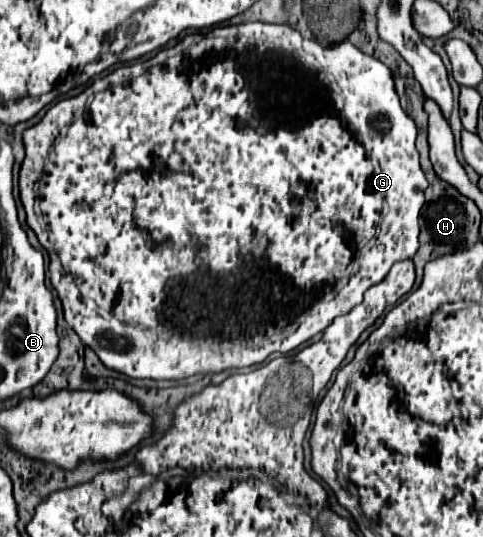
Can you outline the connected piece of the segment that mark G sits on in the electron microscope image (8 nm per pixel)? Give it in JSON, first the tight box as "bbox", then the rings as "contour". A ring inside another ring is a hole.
{"bbox":[19,23,429,379],"contour":[[[241,23],[241,25],[227,25],[227,27],[217,27],[211,29],[207,33],[195,33],[195,35],[187,35],[185,39],[181,39],[175,47],[171,49],[163,49],[159,51],[153,59],[147,59],[143,63],[135,63],[129,67],[119,67],[113,73],[93,81],[91,87],[87,87],[81,95],[73,97],[73,99],[65,99],[61,103],[57,103],[55,107],[51,107],[47,111],[47,115],[33,127],[29,127],[23,133],[23,143],[25,143],[25,161],[21,165],[21,173],[19,173],[19,183],[23,183],[23,193],[27,193],[25,205],[29,205],[29,209],[25,209],[27,213],[27,225],[31,229],[35,229],[37,237],[41,239],[41,243],[47,247],[49,255],[51,255],[51,265],[49,265],[49,273],[51,273],[51,285],[57,289],[59,299],[63,303],[63,313],[65,313],[65,321],[67,325],[71,325],[77,335],[81,337],[81,341],[85,345],[89,345],[97,357],[103,361],[105,367],[115,369],[127,377],[135,377],[135,379],[183,379],[189,375],[207,375],[207,373],[219,373],[223,369],[231,369],[231,367],[251,367],[251,365],[259,365],[263,363],[271,353],[291,353],[295,351],[299,345],[311,341],[315,335],[323,333],[325,327],[329,327],[333,323],[335,317],[345,315],[347,311],[351,311],[357,303],[361,303],[363,293],[373,287],[375,283],[381,283],[387,273],[391,271],[391,267],[403,259],[413,259],[413,255],[419,249],[419,211],[425,203],[423,191],[427,189],[429,181],[419,165],[419,151],[415,147],[415,139],[417,139],[417,127],[415,121],[401,109],[399,105],[399,97],[395,93],[393,87],[393,77],[387,65],[383,65],[381,61],[377,61],[375,57],[363,53],[361,49],[357,49],[355,45],[351,45],[349,41],[337,43],[333,47],[323,47],[317,41],[305,39],[301,37],[299,31],[291,29],[289,25],[269,25],[269,23]],[[33,185],[37,185],[37,195],[39,195],[39,211],[41,211],[41,219],[37,215],[37,211],[33,209],[35,201],[35,189]],[[355,259],[355,275],[351,275],[351,263]]]}

